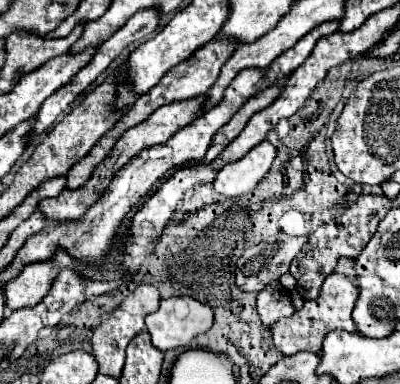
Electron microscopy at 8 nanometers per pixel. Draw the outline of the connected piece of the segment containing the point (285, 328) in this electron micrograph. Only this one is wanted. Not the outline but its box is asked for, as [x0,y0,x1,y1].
[271,274,359,356]

